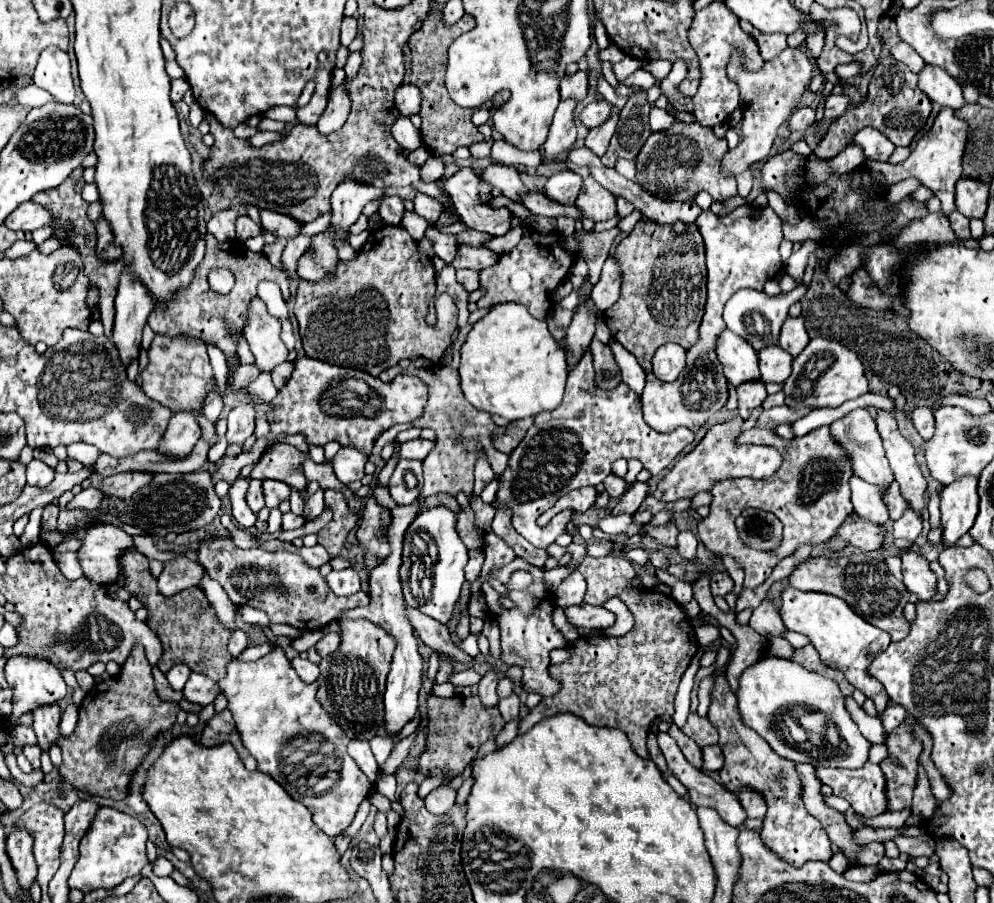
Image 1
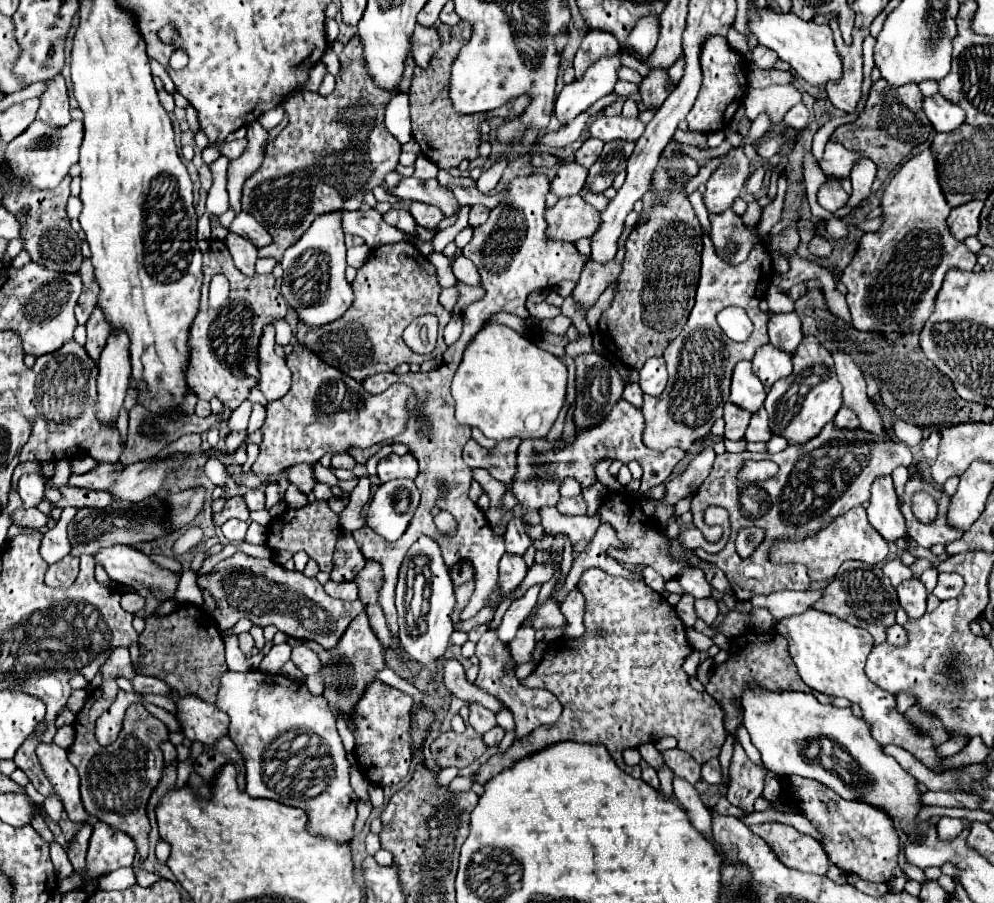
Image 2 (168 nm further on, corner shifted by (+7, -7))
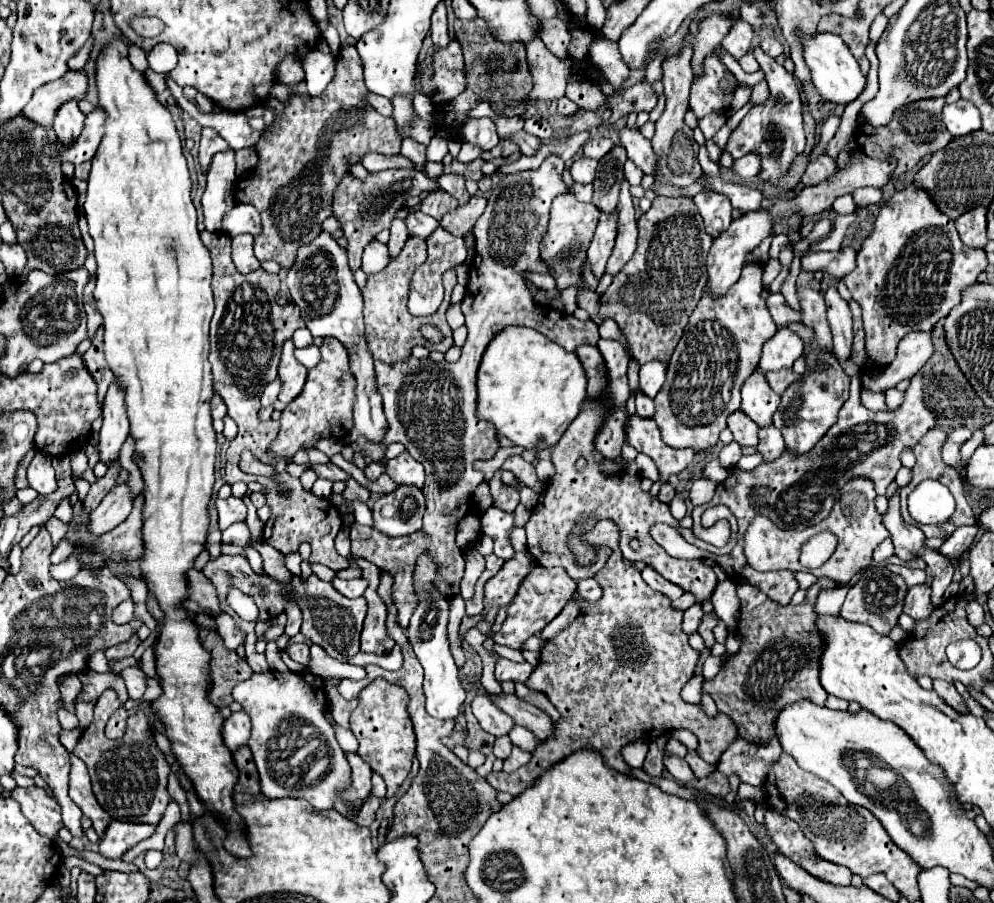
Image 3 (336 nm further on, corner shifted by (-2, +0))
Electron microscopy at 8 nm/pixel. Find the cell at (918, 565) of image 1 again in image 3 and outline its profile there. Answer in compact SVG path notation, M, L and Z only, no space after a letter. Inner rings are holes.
M927 584L921 586L913 586L909 588L907 596L905 596L905 614L909 614L913 620L923 620L933 612L931 606L931 588Z

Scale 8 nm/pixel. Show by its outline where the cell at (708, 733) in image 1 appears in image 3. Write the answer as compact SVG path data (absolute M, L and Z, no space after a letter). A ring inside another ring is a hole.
M613 550L607 564L595 574L595 580L601 584L603 596L595 604L587 604L581 598L577 598L577 604L581 608L579 616L563 632L559 632L555 638L543 644L539 664L525 682L527 688L543 692L549 698L549 702L561 712L557 730L549 740L539 742L529 764L521 766L515 774L491 772L487 782L497 792L509 792L513 796L519 796L519 792L531 788L531 784L535 784L535 780L543 772L571 756L571 752L579 752L583 748L597 750L609 768L617 772L627 772L629 766L621 758L621 748L635 740L647 742L659 738L669 730L687 728L699 738L699 756L705 762L717 764L725 748L737 736L737 728L729 716L719 712L715 718L709 718L701 710L701 706L693 706L681 700L681 688L693 676L695 664L699 660L699 652L695 652L689 646L689 636L681 632L683 612L675 610L669 598L651 590L641 578L641 572L633 564L627 564L619 550Z

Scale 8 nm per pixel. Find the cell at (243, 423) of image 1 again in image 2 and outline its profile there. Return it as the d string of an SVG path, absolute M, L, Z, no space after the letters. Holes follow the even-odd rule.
M244 401L244 403L232 413L232 417L228 419L230 431L236 431L236 433L246 431L246 429L248 429L248 417L250 417L250 411L252 411L252 403L250 403L250 401Z

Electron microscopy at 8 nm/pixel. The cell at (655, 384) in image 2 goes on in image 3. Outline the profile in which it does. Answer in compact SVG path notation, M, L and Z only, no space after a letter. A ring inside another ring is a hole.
M657 360L641 366L641 370L639 370L641 392L649 398L655 398L655 394L661 390L661 386L665 382L665 372L667 372L667 364L661 364Z

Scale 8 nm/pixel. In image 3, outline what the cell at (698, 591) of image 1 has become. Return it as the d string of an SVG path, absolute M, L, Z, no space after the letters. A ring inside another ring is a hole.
M699 604L691 606L689 610L685 610L685 614L683 614L683 624L681 624L683 632L687 632L689 636L691 636L691 634L695 634L701 618L703 618L703 610L701 610L701 606L699 606Z

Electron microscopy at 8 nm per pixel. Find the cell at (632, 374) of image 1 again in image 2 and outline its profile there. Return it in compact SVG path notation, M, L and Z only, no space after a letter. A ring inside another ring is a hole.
M628 383L626 389L624 389L624 395L622 395L628 403L632 403L634 407L642 407L642 389L634 383Z

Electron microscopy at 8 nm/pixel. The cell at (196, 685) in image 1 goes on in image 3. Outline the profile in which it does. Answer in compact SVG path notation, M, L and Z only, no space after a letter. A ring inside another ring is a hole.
M233 712L231 718L225 720L223 726L223 740L225 746L235 752L241 746L247 746L251 736L251 720L247 716L247 712Z

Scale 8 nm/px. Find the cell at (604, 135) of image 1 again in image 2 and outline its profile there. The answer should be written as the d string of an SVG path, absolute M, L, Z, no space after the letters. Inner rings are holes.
M594 137L586 139L584 145L576 151L576 163L588 169L588 167L590 167L590 165L600 157L602 147L604 147L604 143L602 143L600 139L594 139Z

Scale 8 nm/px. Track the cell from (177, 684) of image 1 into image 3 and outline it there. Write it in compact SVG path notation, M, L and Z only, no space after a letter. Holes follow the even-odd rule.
M123 668L121 678L125 680L125 686L129 690L129 698L135 702L143 700L143 692L147 688L147 680L141 668Z

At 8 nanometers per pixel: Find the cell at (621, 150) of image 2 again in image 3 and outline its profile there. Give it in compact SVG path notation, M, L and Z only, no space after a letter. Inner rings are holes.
M615 146L609 154L605 154L599 160L597 178L593 182L595 194L591 200L599 208L599 212L605 212L605 214L615 212L617 198L619 198L619 186L623 180L625 160L627 160L627 152L623 146Z

